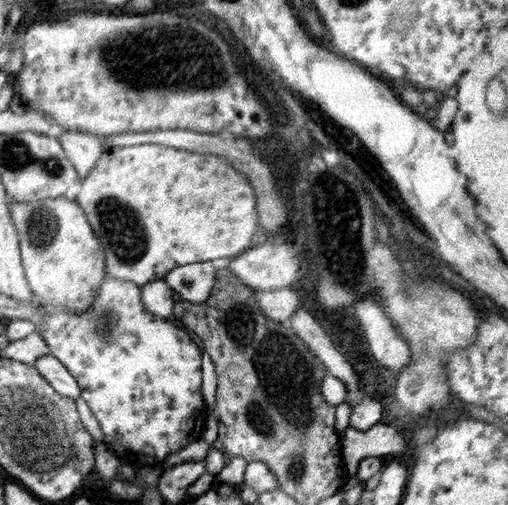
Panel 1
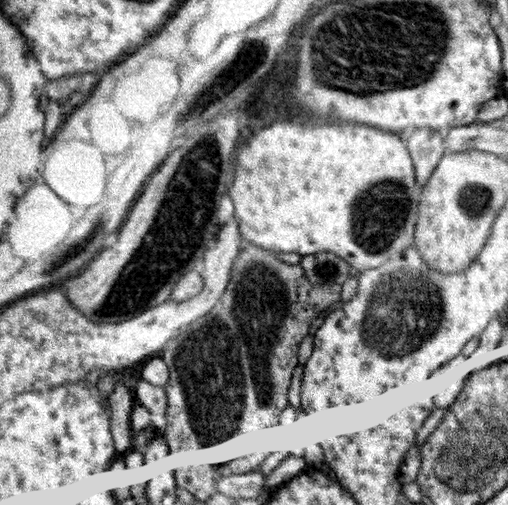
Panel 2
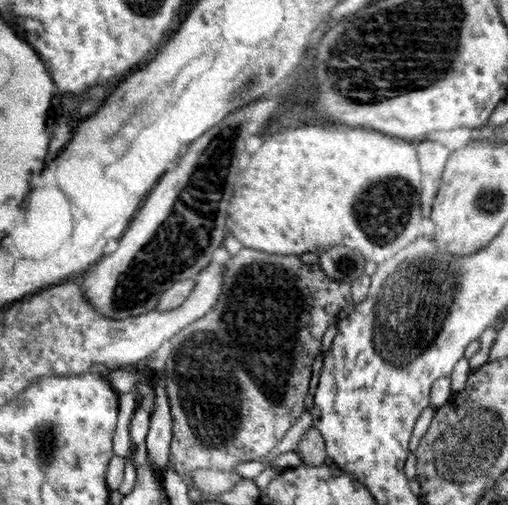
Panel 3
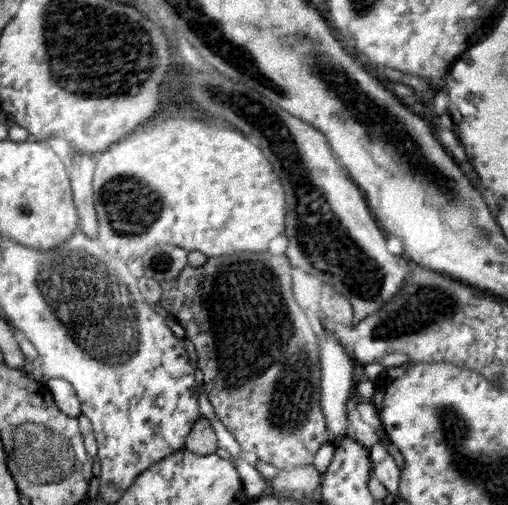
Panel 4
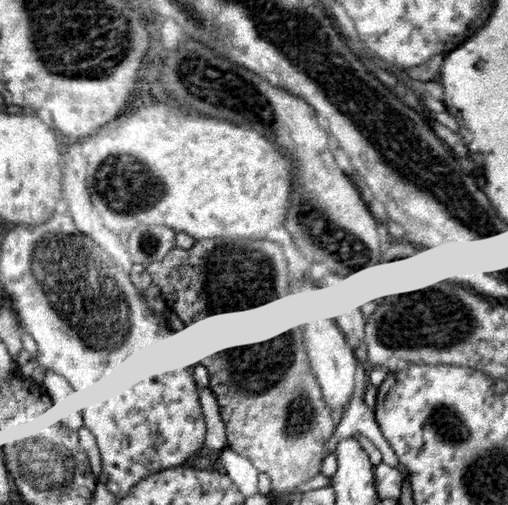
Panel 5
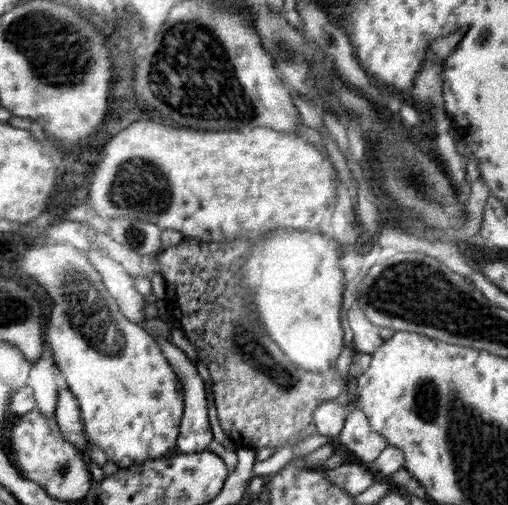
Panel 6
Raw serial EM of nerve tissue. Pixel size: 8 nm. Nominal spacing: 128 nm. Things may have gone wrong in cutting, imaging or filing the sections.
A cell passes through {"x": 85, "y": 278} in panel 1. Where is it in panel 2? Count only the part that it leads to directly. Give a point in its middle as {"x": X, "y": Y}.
{"x": 459, "y": 202}

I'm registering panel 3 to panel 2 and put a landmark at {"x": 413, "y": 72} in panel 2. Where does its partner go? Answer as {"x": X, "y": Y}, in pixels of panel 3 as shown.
{"x": 417, "y": 72}

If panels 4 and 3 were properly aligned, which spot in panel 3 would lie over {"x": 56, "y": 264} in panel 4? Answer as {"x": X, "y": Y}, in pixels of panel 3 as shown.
{"x": 452, "y": 257}

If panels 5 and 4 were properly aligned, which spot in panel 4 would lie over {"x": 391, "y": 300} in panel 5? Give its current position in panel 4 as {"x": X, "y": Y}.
{"x": 385, "y": 286}

